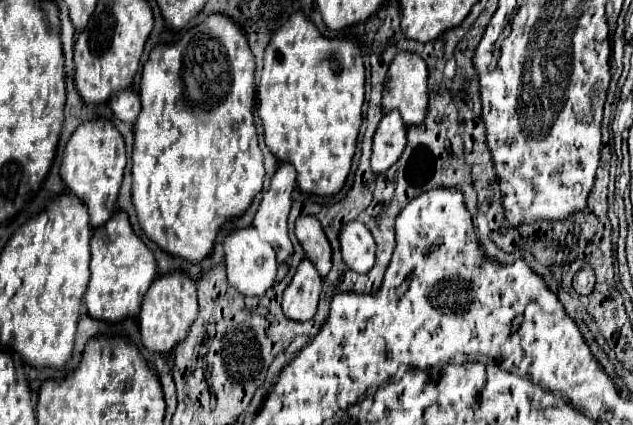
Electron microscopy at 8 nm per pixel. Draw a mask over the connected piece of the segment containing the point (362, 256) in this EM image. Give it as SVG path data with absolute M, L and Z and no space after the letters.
M356 219L344 225L340 233L344 263L356 273L368 273L376 259L376 241L364 221Z

